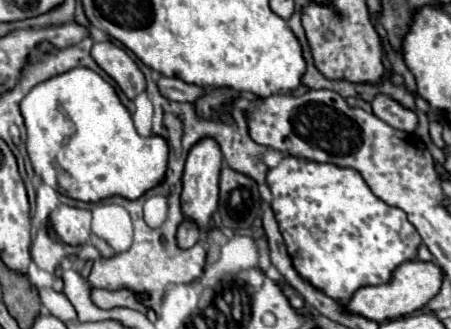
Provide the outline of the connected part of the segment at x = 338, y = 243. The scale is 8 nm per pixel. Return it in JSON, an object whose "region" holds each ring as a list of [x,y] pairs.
{"region":[[[284,155],[276,167],[268,169],[266,183],[272,191],[272,211],[294,269],[304,281],[330,299],[348,301],[360,287],[388,283],[392,271],[400,263],[416,259],[416,249],[422,243],[416,227],[408,221],[402,209],[378,199],[358,171],[334,163],[316,163],[304,157]]]}

